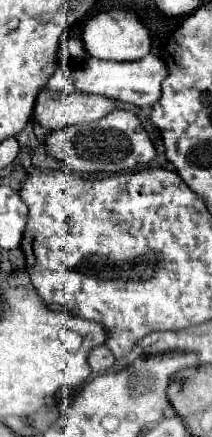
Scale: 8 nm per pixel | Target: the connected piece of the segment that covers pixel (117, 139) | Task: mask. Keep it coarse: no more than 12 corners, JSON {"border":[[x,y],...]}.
{"border":[[116,108],[46,138],[74,172],[126,172],[156,158],[138,116]]}

